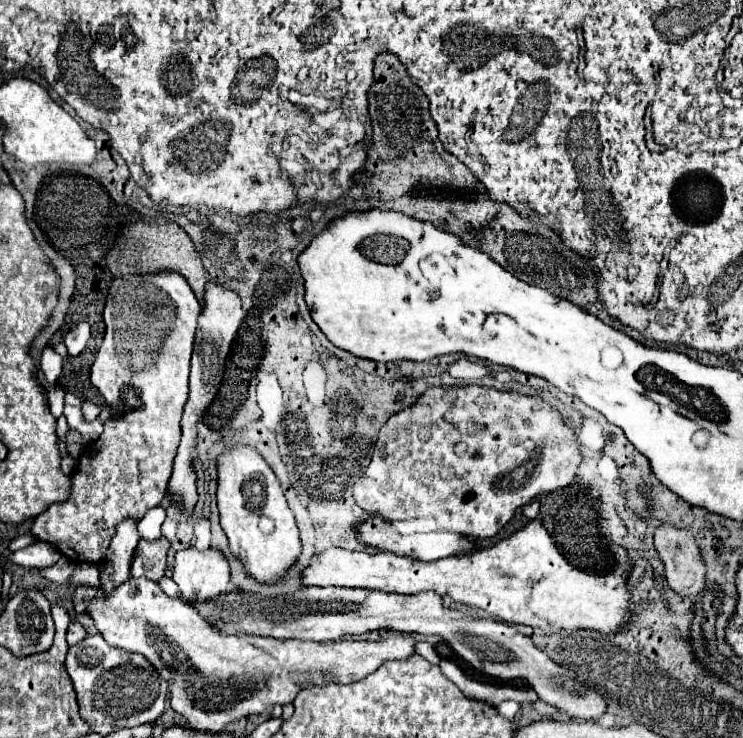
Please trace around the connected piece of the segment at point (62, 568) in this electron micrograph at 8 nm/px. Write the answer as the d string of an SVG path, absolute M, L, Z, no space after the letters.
M62 556L54 566L40 569L40 573L48 580L58 584L67 583L73 575L76 565L68 557Z

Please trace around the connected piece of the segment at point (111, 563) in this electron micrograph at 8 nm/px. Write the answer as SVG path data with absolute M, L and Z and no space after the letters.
M124 521L116 529L116 537L108 547L108 561L104 565L104 573L100 575L100 589L104 593L112 593L116 585L124 585L124 581L132 579L132 553L136 551L140 537L134 521Z

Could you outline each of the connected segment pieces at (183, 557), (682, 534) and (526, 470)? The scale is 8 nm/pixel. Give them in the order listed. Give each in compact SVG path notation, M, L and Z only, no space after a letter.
M194 547L176 553L174 577L186 603L204 603L230 589L230 569L218 549L198 551Z
M662 525L654 533L654 545L666 567L670 589L682 597L696 597L704 589L704 565L694 537L688 531Z
M466 385L466 387L430 387L414 405L410 405L408 409L392 415L384 427L378 433L378 441L374 445L374 453L370 459L370 465L366 467L364 475L354 483L354 499L356 503L372 513L378 515L386 521L392 522L392 527L396 529L396 533L400 535L416 535L416 533L436 533L436 531L450 531L450 533L460 533L464 537L492 537L496 535L514 515L516 509L524 507L526 503L530 503L534 497L542 495L542 493L552 493L558 491L562 487L566 487L574 473L578 463L582 461L580 451L578 451L578 443L574 439L574 431L572 425L568 425L560 413L546 401L542 401L540 397L526 397L526 395L516 395L516 393L506 393L506 391L496 391L490 387L478 387L478 385Z

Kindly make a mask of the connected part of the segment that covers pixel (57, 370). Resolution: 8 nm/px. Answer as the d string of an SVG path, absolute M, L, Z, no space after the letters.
M46 347L46 349L42 351L40 369L44 371L44 375L46 375L48 383L52 383L52 385L54 385L54 383L58 381L60 373L62 373L62 357L60 357L60 355L58 355L54 349Z

